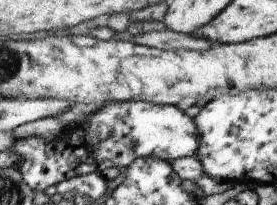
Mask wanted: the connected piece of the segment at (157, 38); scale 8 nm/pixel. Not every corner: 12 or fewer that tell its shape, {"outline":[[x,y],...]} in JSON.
{"outline":[[174,30],[133,36],[163,50],[207,50],[212,43]]}

